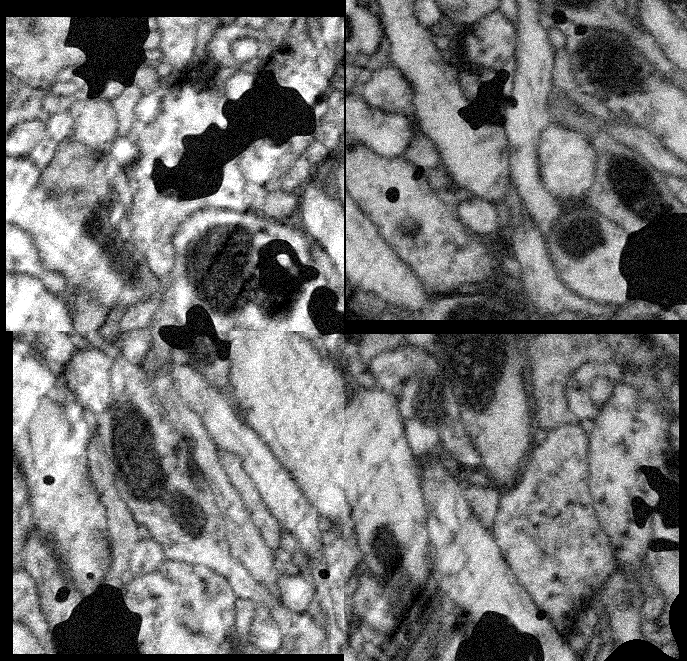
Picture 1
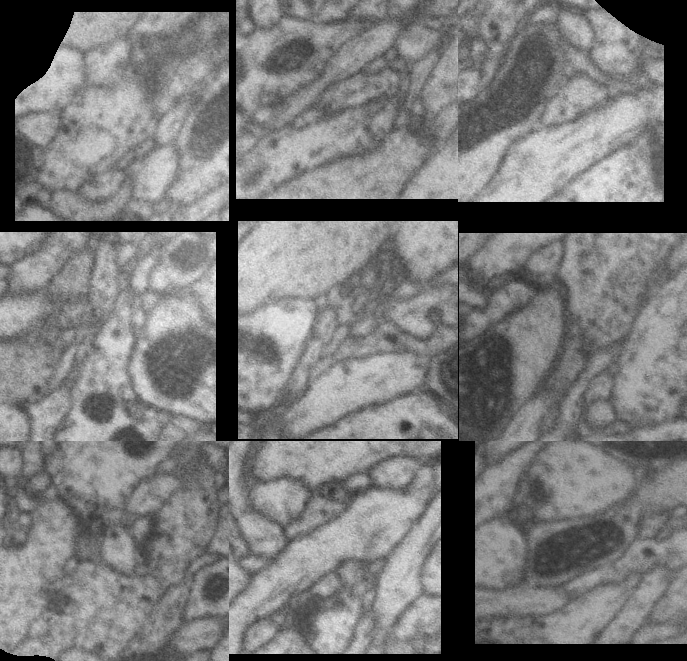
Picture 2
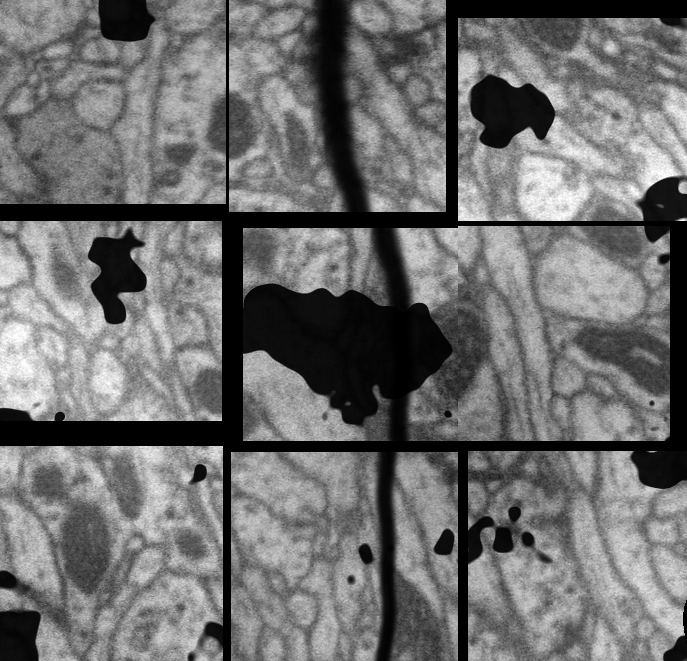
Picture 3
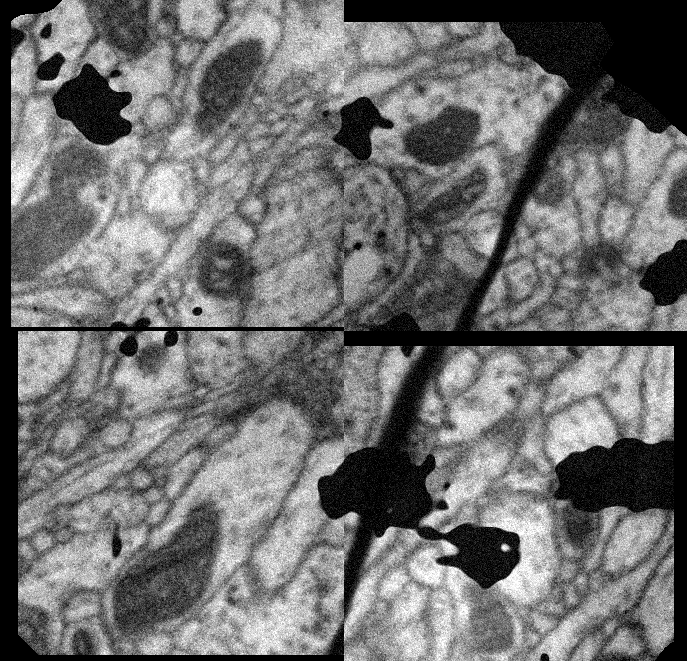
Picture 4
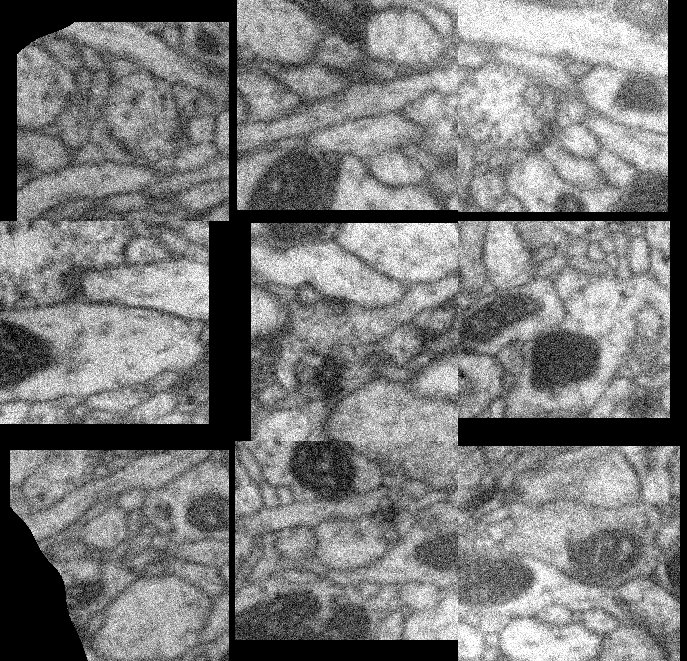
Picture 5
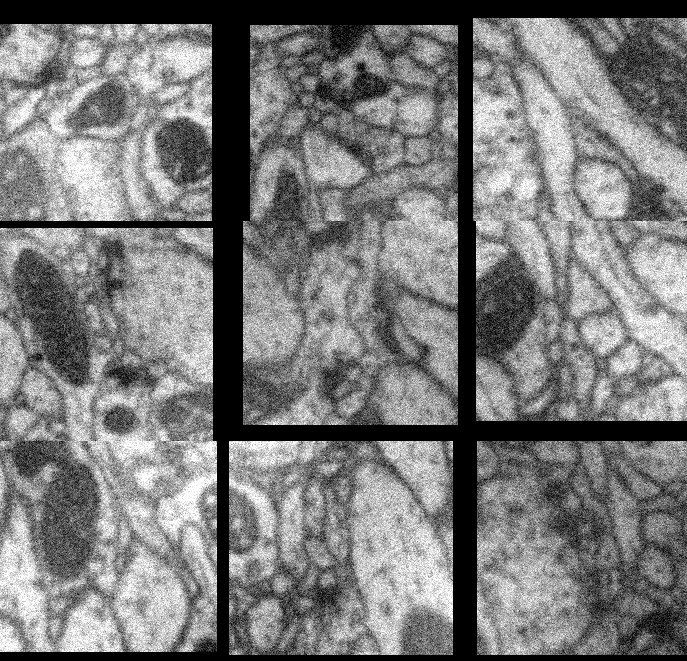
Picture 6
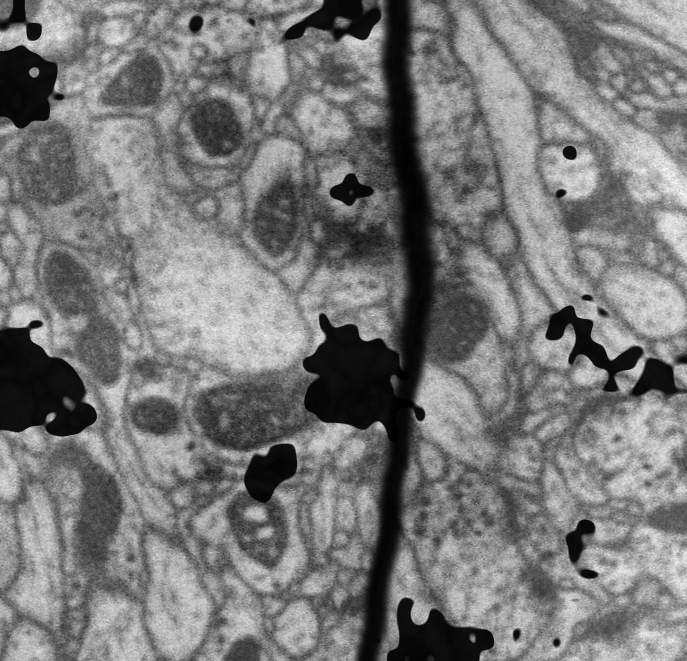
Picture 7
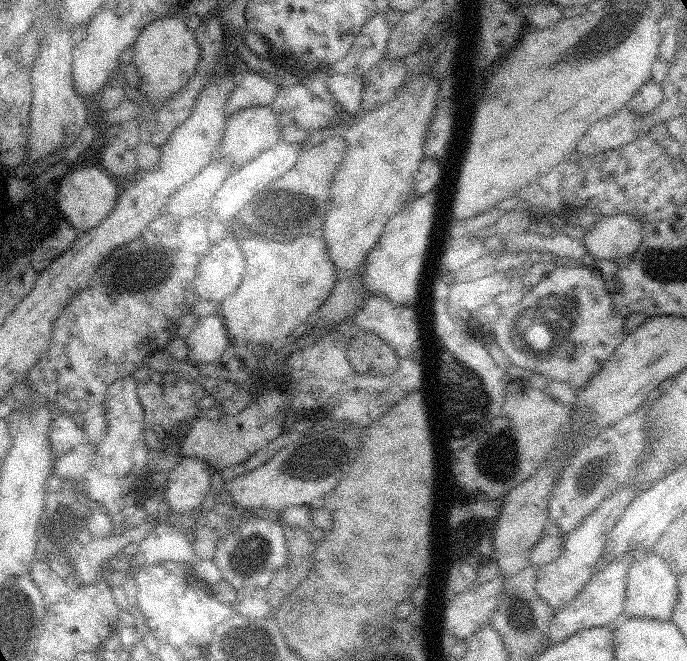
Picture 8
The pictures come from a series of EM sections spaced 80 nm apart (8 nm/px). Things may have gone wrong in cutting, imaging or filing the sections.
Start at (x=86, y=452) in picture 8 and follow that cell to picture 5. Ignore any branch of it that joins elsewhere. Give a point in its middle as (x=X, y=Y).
(x=612, y=169)

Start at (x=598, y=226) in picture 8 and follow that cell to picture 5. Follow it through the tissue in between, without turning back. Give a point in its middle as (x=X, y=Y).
(x=108, y=529)

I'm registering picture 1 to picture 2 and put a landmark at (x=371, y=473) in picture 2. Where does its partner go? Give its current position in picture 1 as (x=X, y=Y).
(x=453, y=205)

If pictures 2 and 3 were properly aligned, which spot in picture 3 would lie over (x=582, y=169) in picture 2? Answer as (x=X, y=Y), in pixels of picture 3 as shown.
(x=508, y=584)

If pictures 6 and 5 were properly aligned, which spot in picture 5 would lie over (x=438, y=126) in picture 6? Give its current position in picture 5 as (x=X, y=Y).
(x=504, y=163)

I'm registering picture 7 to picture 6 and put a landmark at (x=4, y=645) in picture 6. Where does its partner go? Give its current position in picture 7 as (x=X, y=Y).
(x=28, y=654)

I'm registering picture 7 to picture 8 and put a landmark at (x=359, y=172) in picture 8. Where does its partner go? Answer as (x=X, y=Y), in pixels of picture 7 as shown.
(x=462, y=403)

